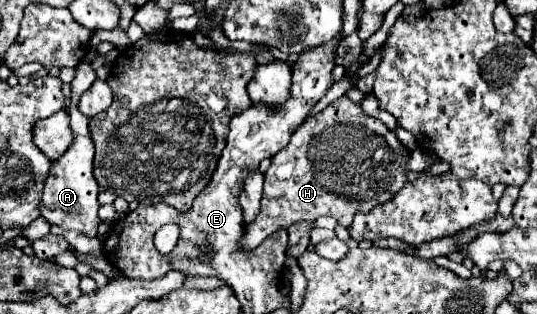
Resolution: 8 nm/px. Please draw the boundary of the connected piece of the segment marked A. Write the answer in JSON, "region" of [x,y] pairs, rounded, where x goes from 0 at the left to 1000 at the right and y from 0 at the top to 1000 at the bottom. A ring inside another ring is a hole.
{"region":[[[166,185],[155,191],[155,204],[143,204],[143,236],[140,255],[132,261],[136,280],[136,306],[132,306],[132,338],[128,338],[128,363],[132,363],[132,408],[140,408],[140,446],[132,459],[132,471],[121,484],[121,497],[114,497],[110,510],[102,510],[95,522],[95,548],[88,567],[88,592],[80,605],[80,643],[76,643],[76,688],[95,707],[114,720],[117,732],[143,732],[166,758],[181,752],[181,720],[184,720],[184,643],[181,643],[181,618],[184,618],[184,592],[173,567],[173,446],[166,427],[166,376],[155,369],[143,350],[143,318],[147,306],[173,268],[173,255],[181,248],[177,223],[166,210]]]}

